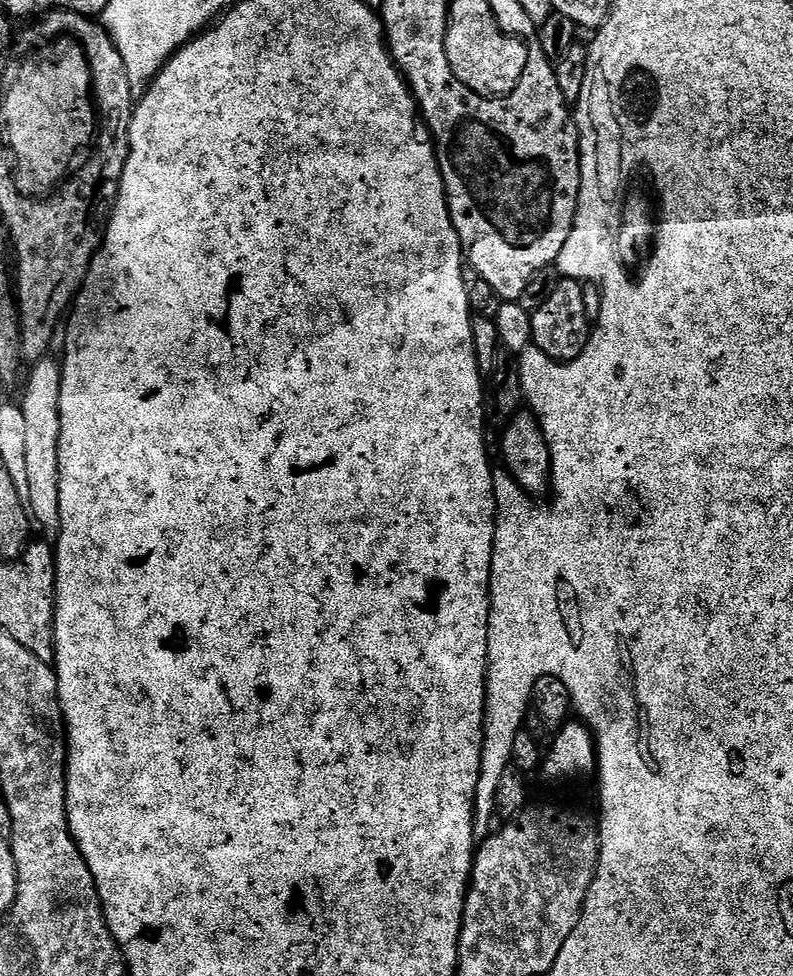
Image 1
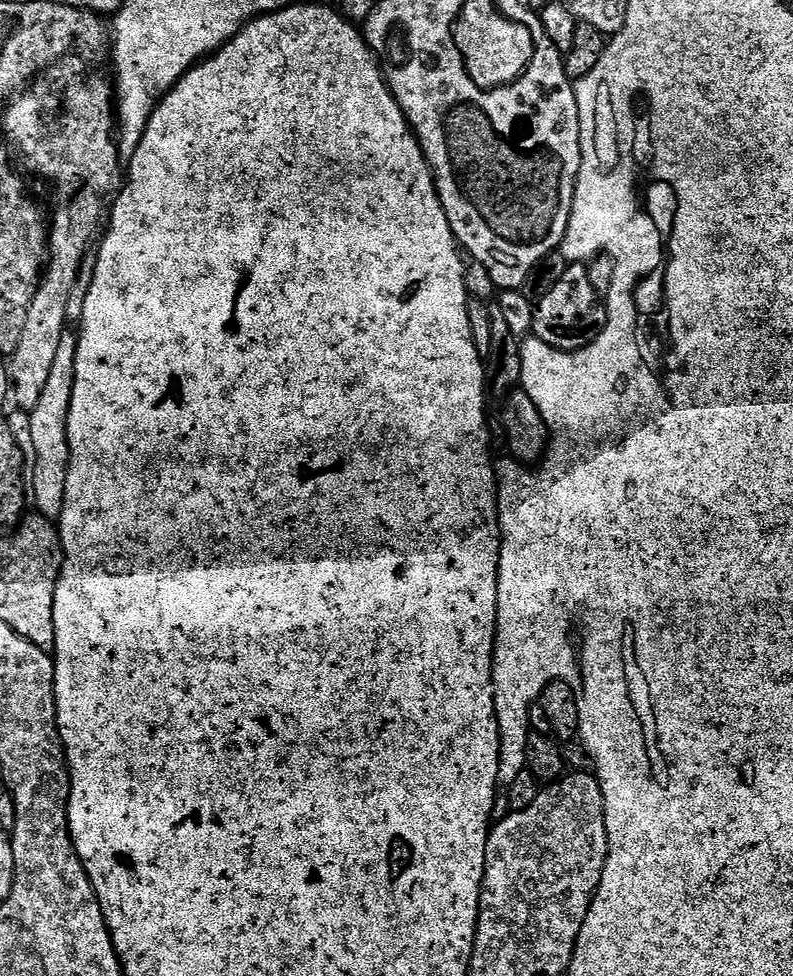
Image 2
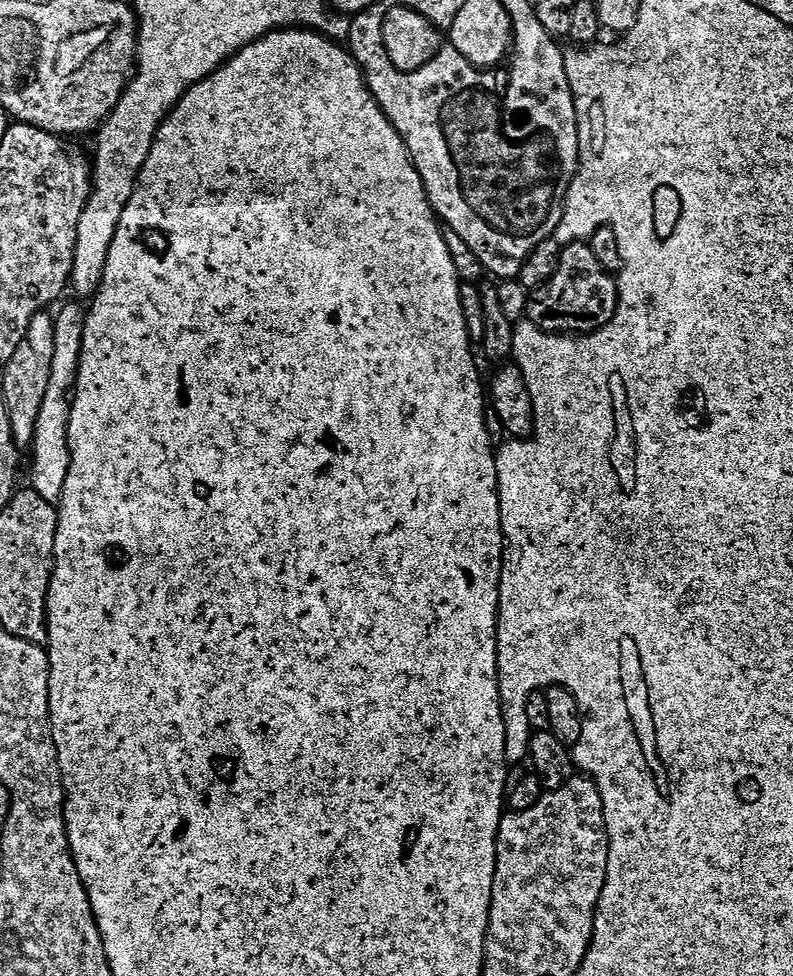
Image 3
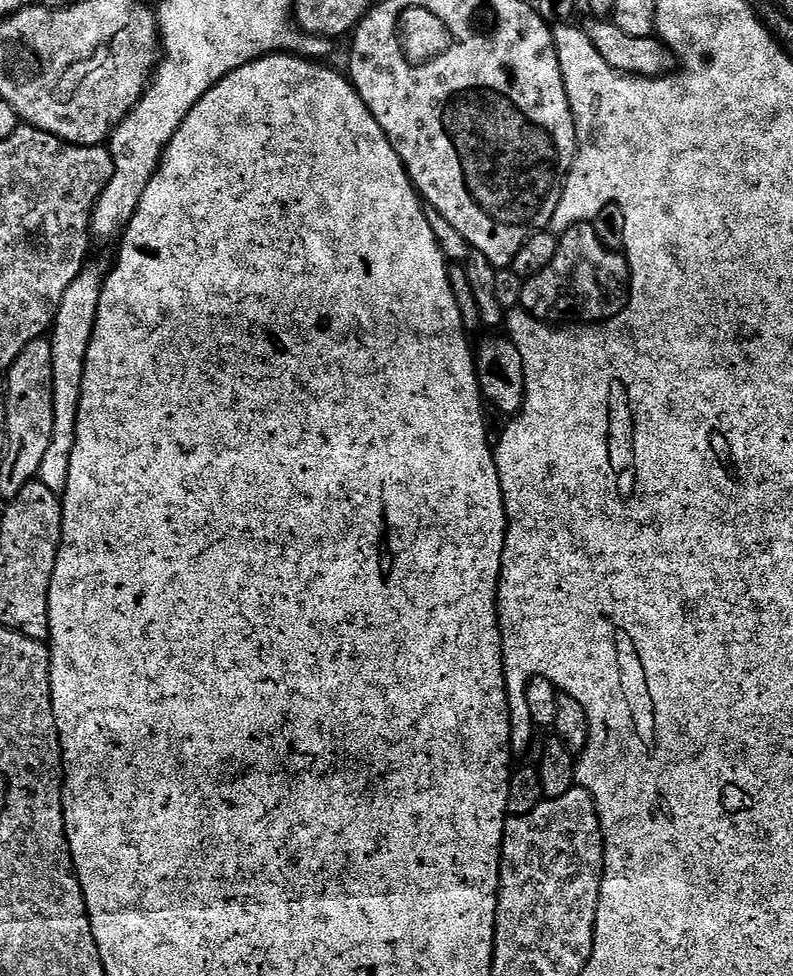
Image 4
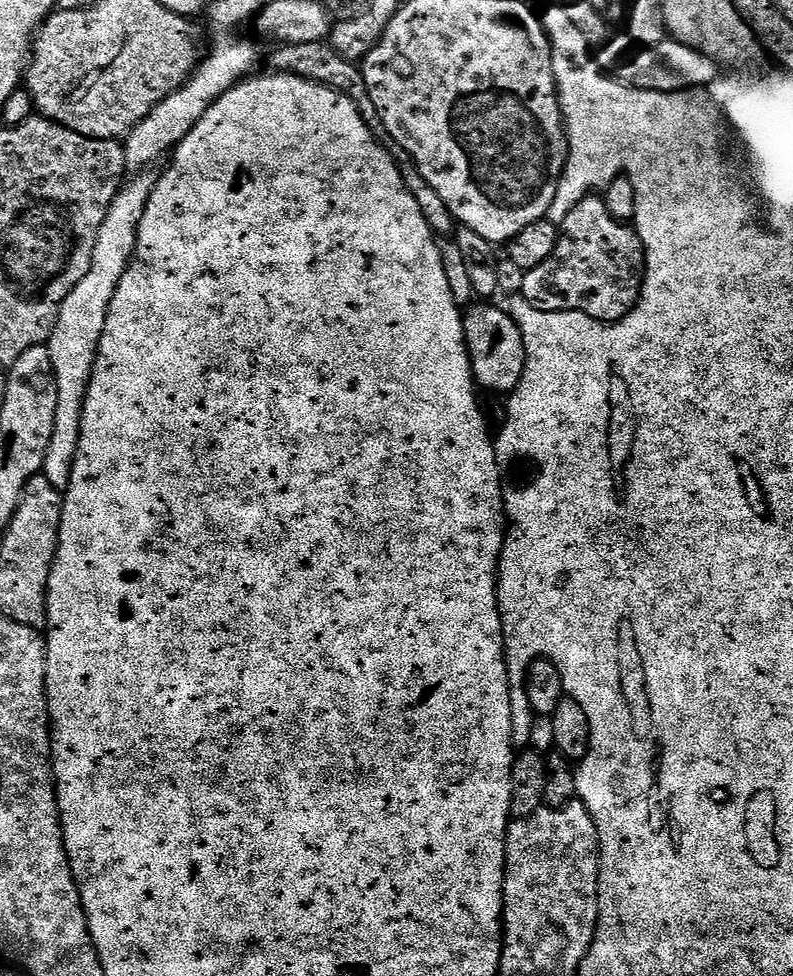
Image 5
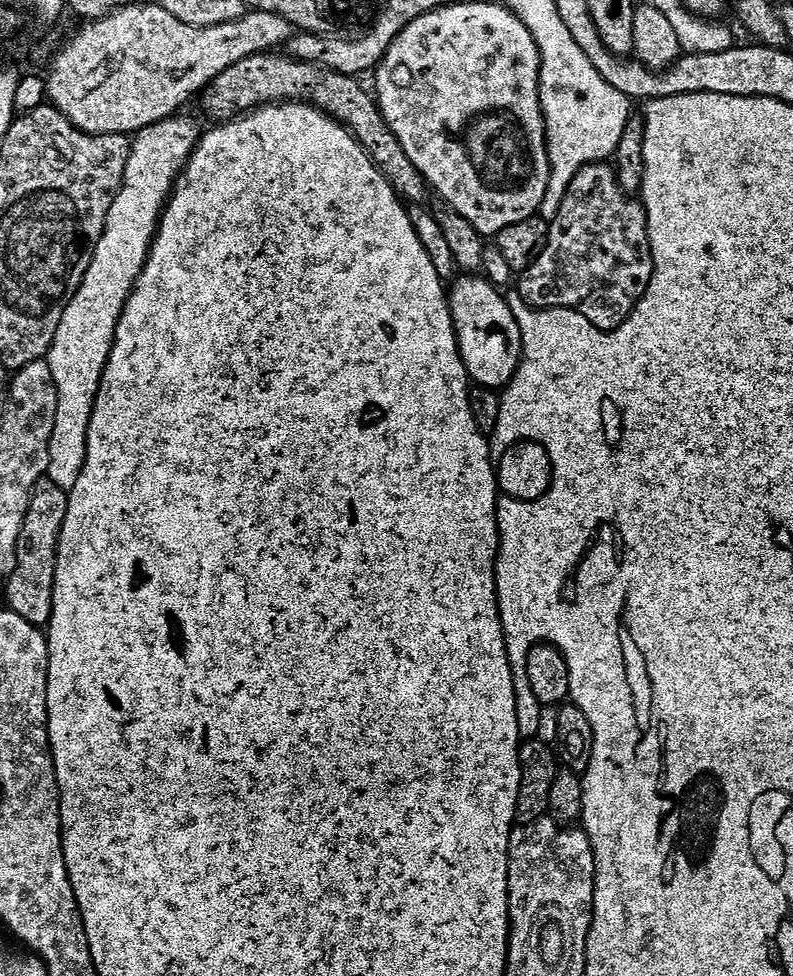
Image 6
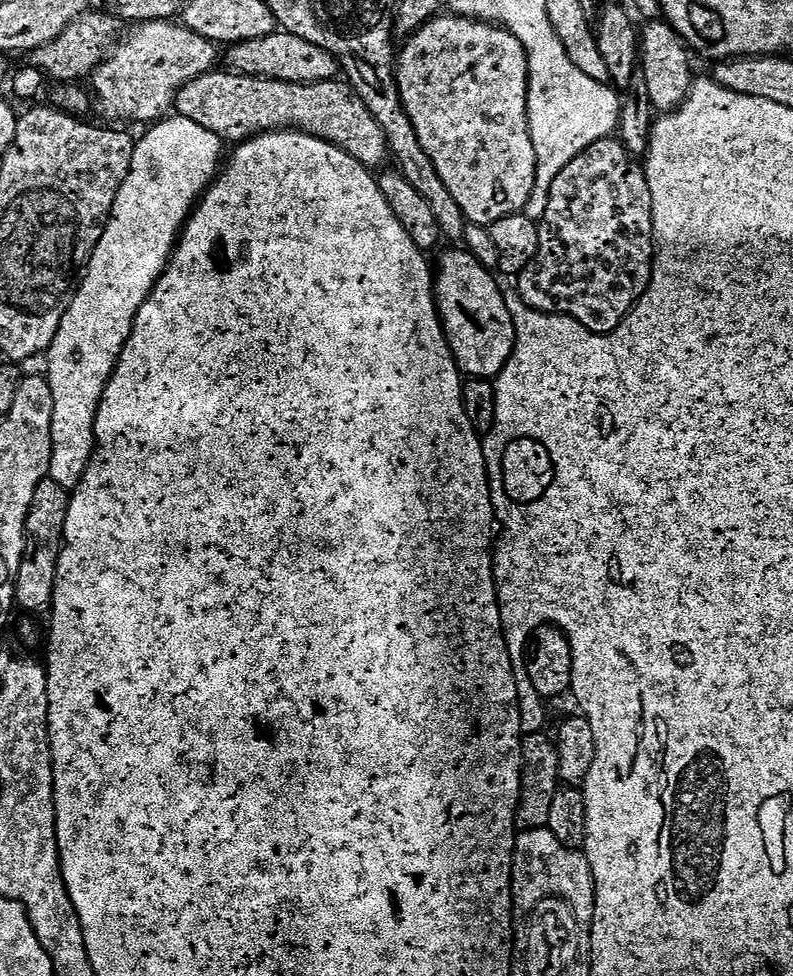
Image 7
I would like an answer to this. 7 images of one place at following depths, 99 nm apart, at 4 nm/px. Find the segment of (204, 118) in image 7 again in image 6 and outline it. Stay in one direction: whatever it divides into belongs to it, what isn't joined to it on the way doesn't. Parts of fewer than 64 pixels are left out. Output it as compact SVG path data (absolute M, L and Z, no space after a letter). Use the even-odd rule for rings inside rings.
M273 50L242 58L242 62L230 66L230 70L222 70L222 74L204 89L202 101L212 122L235 120L269 104L295 102L317 108L352 133L401 200L412 206L427 205L430 189L424 182L424 175L410 158L406 158L406 150L402 150L402 142L398 142L394 130L390 130L386 118L380 113L375 95L369 89L367 92L360 83L357 77L338 74Z

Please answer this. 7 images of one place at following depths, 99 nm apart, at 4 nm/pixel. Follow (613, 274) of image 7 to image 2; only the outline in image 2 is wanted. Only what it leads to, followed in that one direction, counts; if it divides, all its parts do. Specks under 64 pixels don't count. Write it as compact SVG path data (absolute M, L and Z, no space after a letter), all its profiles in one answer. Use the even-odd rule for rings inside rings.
M572 262L565 267L557 284L535 305L531 335L562 352L576 352L592 344L607 321L608 314L602 307L602 298L590 286L585 265Z

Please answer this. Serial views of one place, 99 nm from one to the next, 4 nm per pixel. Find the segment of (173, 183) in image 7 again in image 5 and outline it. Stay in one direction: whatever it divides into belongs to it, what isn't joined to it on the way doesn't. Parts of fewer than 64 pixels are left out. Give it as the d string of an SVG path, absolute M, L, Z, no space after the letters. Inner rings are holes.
M220 40L212 48L212 53L201 59L192 77L174 94L170 94L150 112L147 118L132 129L123 141L124 158L129 169L148 168L160 155L171 153L194 130L194 126L210 110L210 106L222 94L240 83L253 71L256 64L256 48L244 40ZM148 174L131 180L121 187L111 203L106 219L102 222L102 230L98 230L98 242L94 242L90 270L86 270L86 278L82 278L82 282L78 282L78 286L74 286L74 290L66 294L66 302L62 302L58 310L52 337L46 345L54 362L54 374L58 382L58 410L54 414L54 434L50 434L50 446L46 450L42 474L50 482L50 486L61 490L67 489L74 458L78 454L82 410L92 377L92 367L100 355L100 339L106 326L106 314L118 290L118 282L122 282L122 274L126 274L126 266L132 260L134 246L137 244L138 222L142 222L146 202L157 181Z

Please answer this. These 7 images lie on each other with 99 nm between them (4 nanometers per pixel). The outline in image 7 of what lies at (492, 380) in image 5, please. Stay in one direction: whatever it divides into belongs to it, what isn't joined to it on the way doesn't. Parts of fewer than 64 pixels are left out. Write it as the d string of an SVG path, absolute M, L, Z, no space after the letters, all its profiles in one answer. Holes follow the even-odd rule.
M448 252L434 268L434 291L436 293L436 308L440 312L440 322L444 326L444 335L448 337L448 345L456 366L468 378L495 378L506 366L512 357L516 345L516 327L510 318L510 310L506 310L506 302L501 285L496 285L496 280L491 271L483 268L471 252Z

